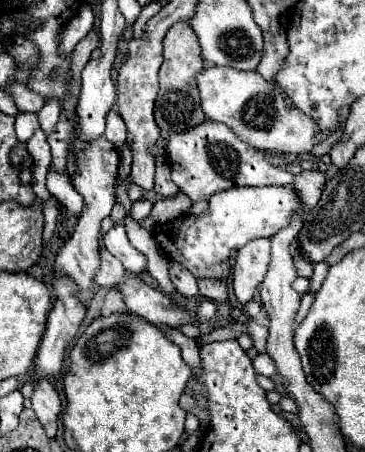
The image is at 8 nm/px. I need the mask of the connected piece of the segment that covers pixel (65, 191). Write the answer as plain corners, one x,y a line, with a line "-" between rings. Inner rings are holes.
49,169
47,171
47,189
51,195
55,195
65,207
67,211
79,219
79,213
83,213
83,207
85,207
85,201
83,197
75,191
73,183
71,183
71,177
67,173
61,173
61,171
55,171
55,169

